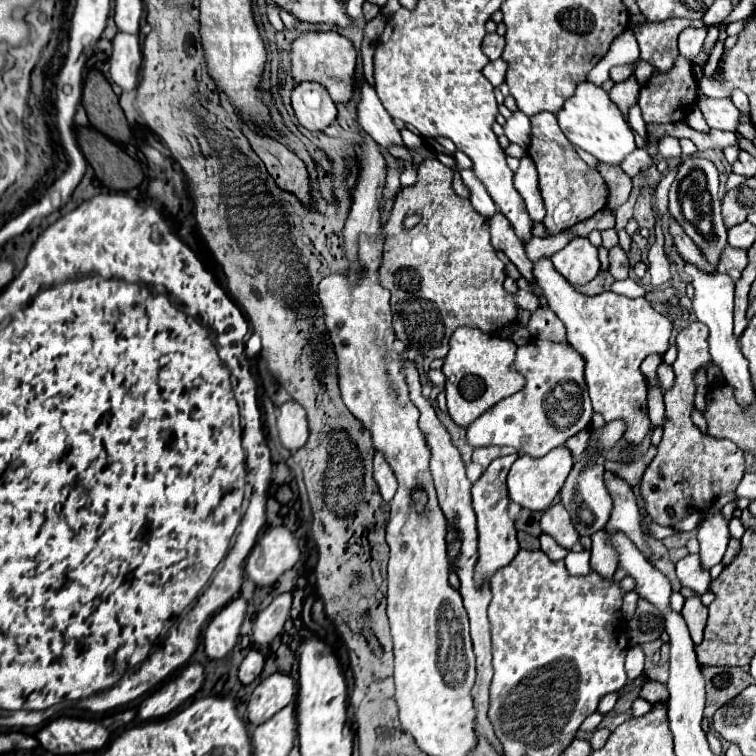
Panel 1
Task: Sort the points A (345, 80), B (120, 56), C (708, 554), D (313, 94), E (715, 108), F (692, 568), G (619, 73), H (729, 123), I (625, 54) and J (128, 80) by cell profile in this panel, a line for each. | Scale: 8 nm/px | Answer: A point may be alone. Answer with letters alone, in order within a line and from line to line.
A
B J
C
D
E H
F
G
I

